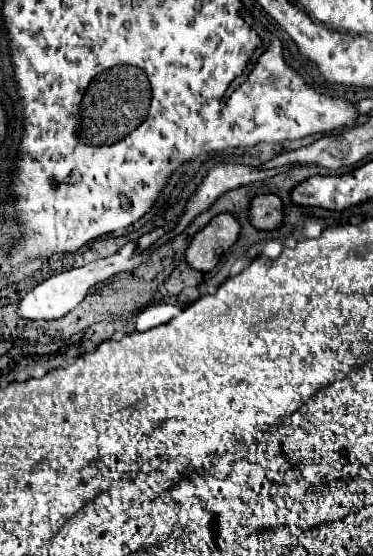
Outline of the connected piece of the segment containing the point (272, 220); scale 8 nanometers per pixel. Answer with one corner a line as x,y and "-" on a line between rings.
257,195
249,207
249,221
255,229
277,229
281,225
283,211
277,195

